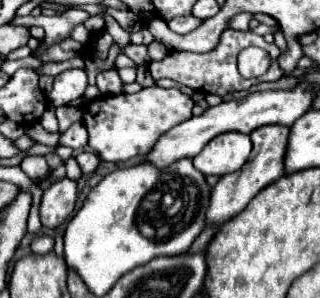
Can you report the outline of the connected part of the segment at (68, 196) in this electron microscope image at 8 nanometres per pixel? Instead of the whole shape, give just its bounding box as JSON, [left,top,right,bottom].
[39,178,77,228]

